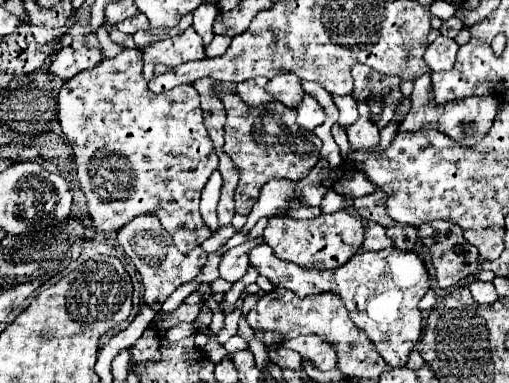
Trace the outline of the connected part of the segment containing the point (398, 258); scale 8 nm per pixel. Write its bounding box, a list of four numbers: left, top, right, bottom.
[250,244,432,366]

